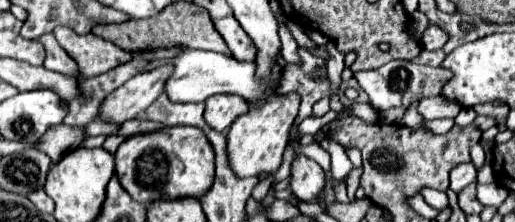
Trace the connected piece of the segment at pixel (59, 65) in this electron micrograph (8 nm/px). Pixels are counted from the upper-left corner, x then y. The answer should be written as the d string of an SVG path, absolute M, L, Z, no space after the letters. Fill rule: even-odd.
M46 34L44 38L38 38L38 42L42 42L44 48L46 48L46 62L44 62L44 66L48 70L78 76L76 74L76 62L72 62L72 58L68 58L64 48L60 48L60 44L54 38L54 34Z

